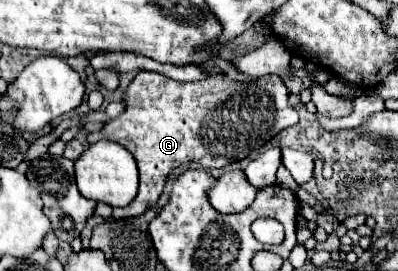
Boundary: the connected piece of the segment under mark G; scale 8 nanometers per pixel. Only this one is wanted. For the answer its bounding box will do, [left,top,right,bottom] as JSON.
[88,71,298,219]

